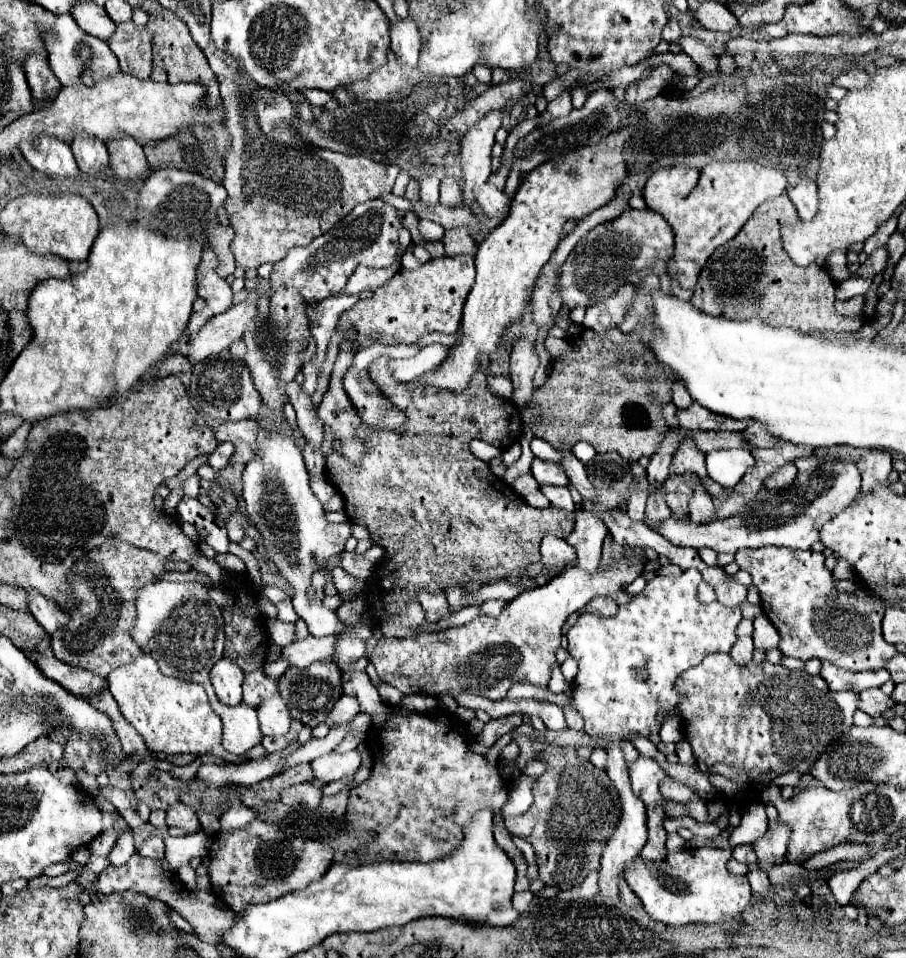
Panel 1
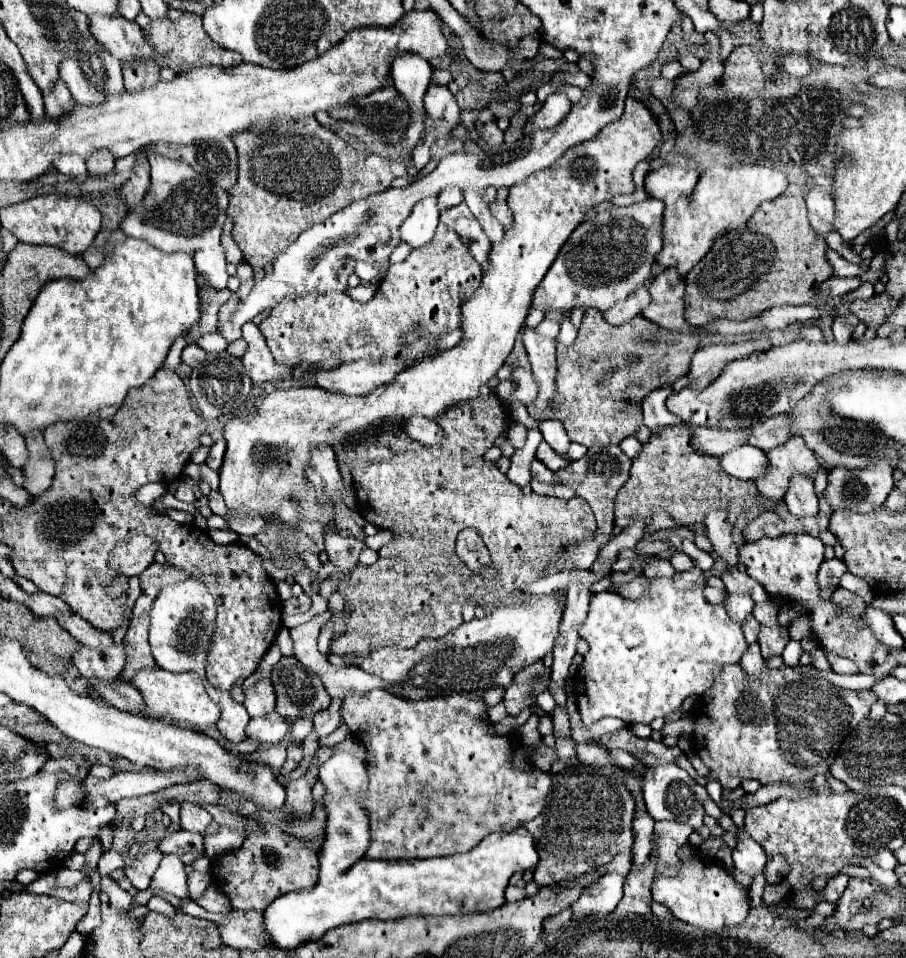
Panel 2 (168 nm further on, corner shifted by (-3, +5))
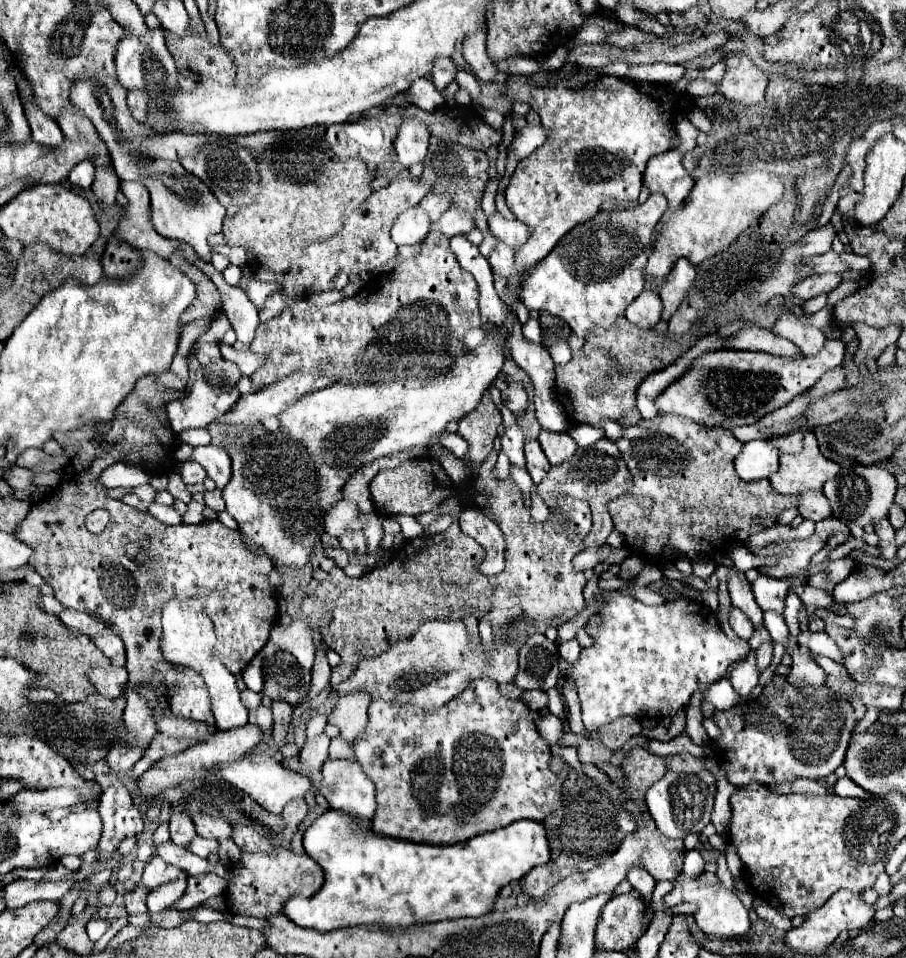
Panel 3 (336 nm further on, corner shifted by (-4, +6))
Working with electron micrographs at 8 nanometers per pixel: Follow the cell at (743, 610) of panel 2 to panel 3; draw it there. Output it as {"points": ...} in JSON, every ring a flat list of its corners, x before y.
{"points":[[733,608,731,610,731,614,729,614,729,624,731,624,731,628,733,628,733,632,739,636,739,638,743,638,743,640,749,640,751,636,753,636,753,624,751,624,751,620,747,620,747,616,739,610,739,608]]}

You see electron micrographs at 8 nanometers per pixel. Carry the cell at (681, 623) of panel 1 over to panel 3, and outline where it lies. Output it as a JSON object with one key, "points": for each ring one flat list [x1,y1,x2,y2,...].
{"points":[[613,594,607,600,601,618,603,622,599,626,585,626,585,630,595,638,595,644,591,648,583,648,573,664,559,658,561,674,565,678,571,678,577,688,583,710,583,724,589,732,597,732,601,726,621,716,641,718,641,714,677,714,689,704,691,696,697,690,725,678,731,664,735,664,741,656,747,656,749,652,749,644,745,640,729,638,721,630,715,612,687,598,663,602,661,606,647,606,637,598]]}

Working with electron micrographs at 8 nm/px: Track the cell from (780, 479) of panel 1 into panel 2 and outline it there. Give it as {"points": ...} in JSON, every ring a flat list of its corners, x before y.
{"points":[[794,475,790,479,790,487,784,495,786,507,794,515,816,515,818,513,818,497,812,485,812,479,806,475]]}

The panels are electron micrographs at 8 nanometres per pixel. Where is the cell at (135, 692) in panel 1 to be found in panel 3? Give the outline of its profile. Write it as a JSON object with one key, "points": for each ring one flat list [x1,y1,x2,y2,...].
{"points":[[189,670,185,678,177,684,175,692,169,698,169,708,173,714,189,720,197,720,205,724,215,722,207,688,195,670]]}

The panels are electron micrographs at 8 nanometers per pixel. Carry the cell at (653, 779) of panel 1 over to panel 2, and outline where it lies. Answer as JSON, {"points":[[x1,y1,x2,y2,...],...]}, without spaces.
{"points":[[670,763,670,765,648,767,642,775,642,793,644,793,648,815,652,819,656,819,656,821,658,819,670,819,670,821,678,821,678,823,688,823,694,829,698,829,702,825,702,817,704,817,702,803,708,799,708,793,702,785,698,785,678,765]]}

